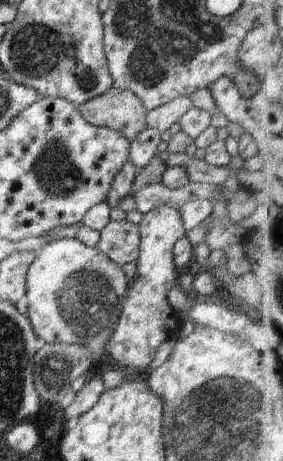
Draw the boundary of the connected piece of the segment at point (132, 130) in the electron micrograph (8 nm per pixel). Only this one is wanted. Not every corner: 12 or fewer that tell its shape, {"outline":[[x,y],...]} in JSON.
{"outline":[[112,86],[74,107],[88,123],[129,142],[147,128],[147,109]]}

